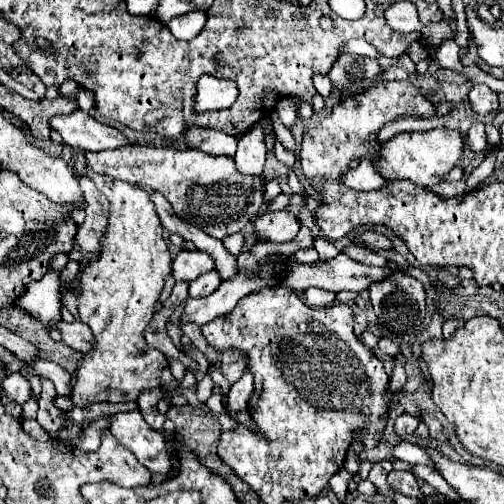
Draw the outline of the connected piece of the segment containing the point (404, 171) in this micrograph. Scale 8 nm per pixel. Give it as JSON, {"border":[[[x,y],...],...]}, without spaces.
{"border":[[[430,129],[430,131],[408,131],[408,133],[398,133],[390,141],[382,145],[382,151],[376,161],[372,161],[374,169],[386,179],[408,179],[416,185],[422,187],[432,187],[440,183],[440,179],[456,165],[456,161],[462,155],[462,137],[458,131],[452,129]]]}

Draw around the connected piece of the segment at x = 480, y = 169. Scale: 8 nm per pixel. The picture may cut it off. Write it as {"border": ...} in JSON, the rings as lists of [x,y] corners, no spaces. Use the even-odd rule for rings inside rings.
{"border":[[[494,150],[484,159],[484,161],[475,168],[466,180],[466,185],[469,191],[475,189],[478,183],[485,181],[493,173],[495,169],[495,162],[497,153],[500,150]]]}

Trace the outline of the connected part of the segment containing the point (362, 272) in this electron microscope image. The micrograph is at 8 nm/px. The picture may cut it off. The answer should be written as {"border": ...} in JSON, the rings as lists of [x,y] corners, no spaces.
{"border":[[[338,255],[336,259],[328,261],[328,263],[312,263],[312,265],[292,265],[286,273],[286,277],[282,279],[282,285],[284,287],[290,287],[294,291],[304,291],[308,287],[320,287],[320,289],[326,289],[326,291],[364,291],[368,289],[368,285],[372,283],[378,283],[378,281],[384,281],[388,277],[392,277],[392,267],[386,265],[386,267],[370,267],[370,265],[362,265],[354,259],[350,259],[348,255]]]}

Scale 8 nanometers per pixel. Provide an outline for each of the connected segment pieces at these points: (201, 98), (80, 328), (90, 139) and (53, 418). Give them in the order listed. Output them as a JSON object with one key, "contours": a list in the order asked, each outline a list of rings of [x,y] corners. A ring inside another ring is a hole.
{"contours":[[[[202,75],[198,79],[198,95],[196,95],[196,111],[210,109],[228,109],[236,101],[236,83],[218,79],[212,75]]],[[[58,321],[52,325],[54,329],[60,329],[64,343],[70,345],[76,351],[88,353],[94,347],[94,335],[90,331],[90,327],[82,321],[74,321],[74,323],[66,323],[66,321]]],[[[76,109],[70,115],[54,115],[50,119],[50,129],[58,131],[66,145],[84,147],[86,151],[106,151],[128,145],[118,129],[96,121],[82,109]]],[[[42,379],[42,393],[38,397],[38,413],[36,421],[48,431],[58,431],[62,429],[64,425],[70,425],[72,421],[64,415],[62,409],[58,409],[54,405],[54,399],[56,399],[56,389],[54,389],[54,383],[50,379]]]]}

